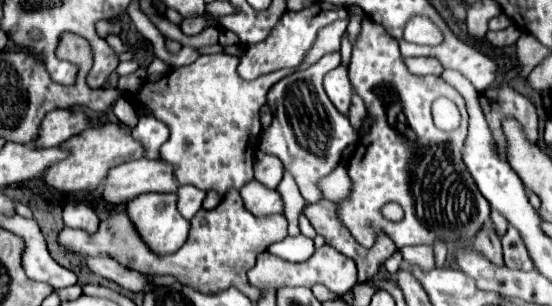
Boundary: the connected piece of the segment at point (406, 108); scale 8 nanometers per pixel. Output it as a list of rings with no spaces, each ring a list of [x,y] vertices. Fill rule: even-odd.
[[[368,22],[368,48],[356,46],[354,48],[354,90],[362,96],[368,116],[374,118],[370,132],[360,138],[360,150],[352,152],[348,158],[348,176],[352,180],[352,188],[348,198],[338,202],[338,218],[350,230],[354,240],[360,246],[372,248],[378,234],[386,234],[392,238],[396,248],[404,246],[418,246],[418,244],[432,244],[434,240],[444,242],[458,242],[470,240],[476,236],[480,226],[490,220],[490,206],[484,196],[478,192],[474,180],[466,172],[462,164],[462,142],[466,138],[468,128],[468,114],[464,108],[464,100],[456,88],[446,84],[440,76],[414,76],[402,62],[398,42],[386,34],[380,24]],[[436,98],[450,98],[462,112],[462,126],[454,132],[442,132],[434,126],[430,106]],[[386,202],[398,202],[404,208],[402,222],[388,222],[382,218],[380,208]]]

